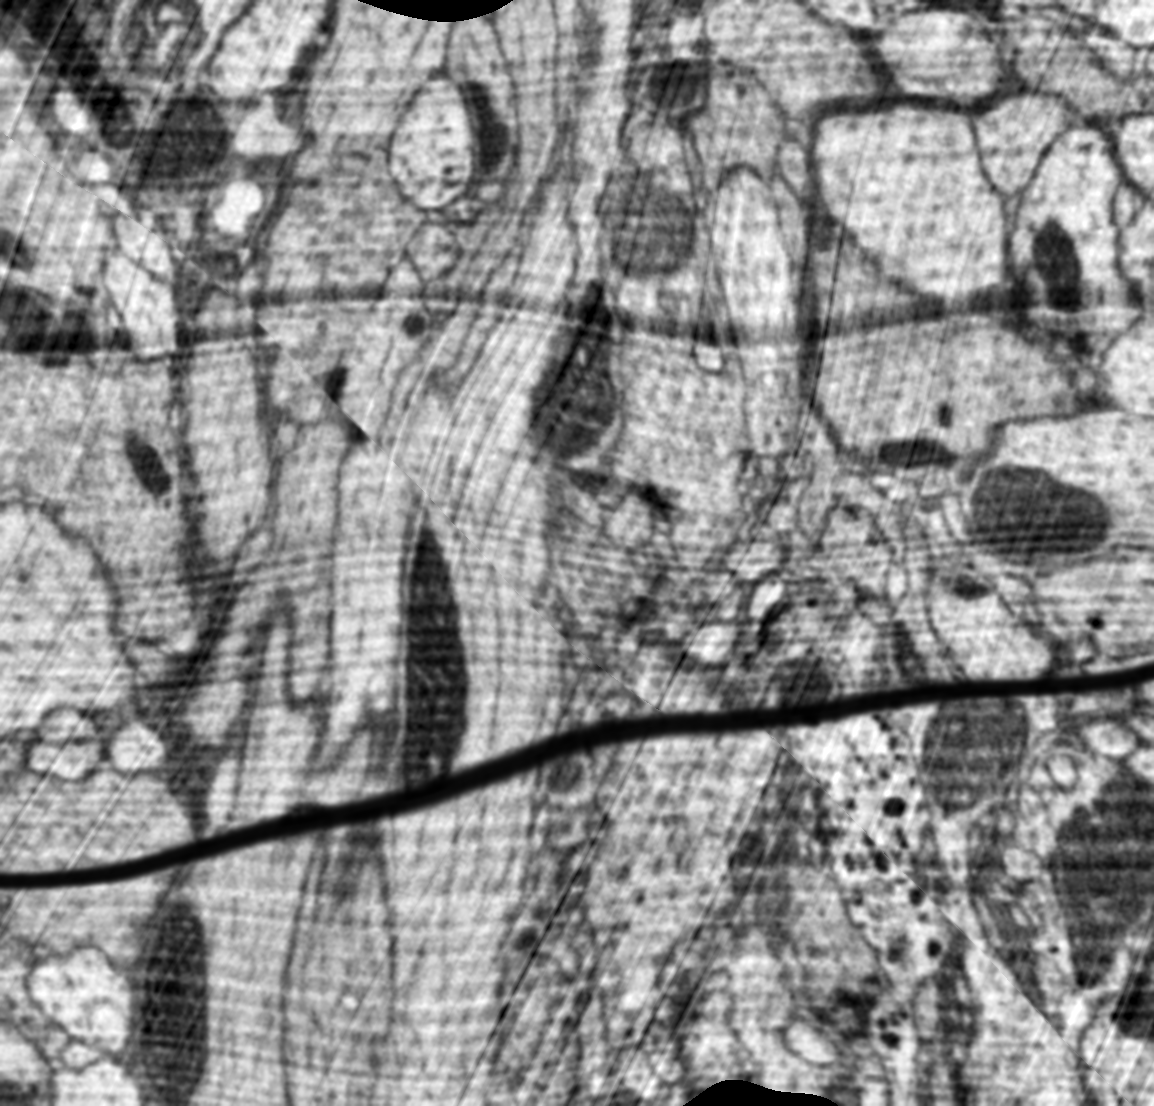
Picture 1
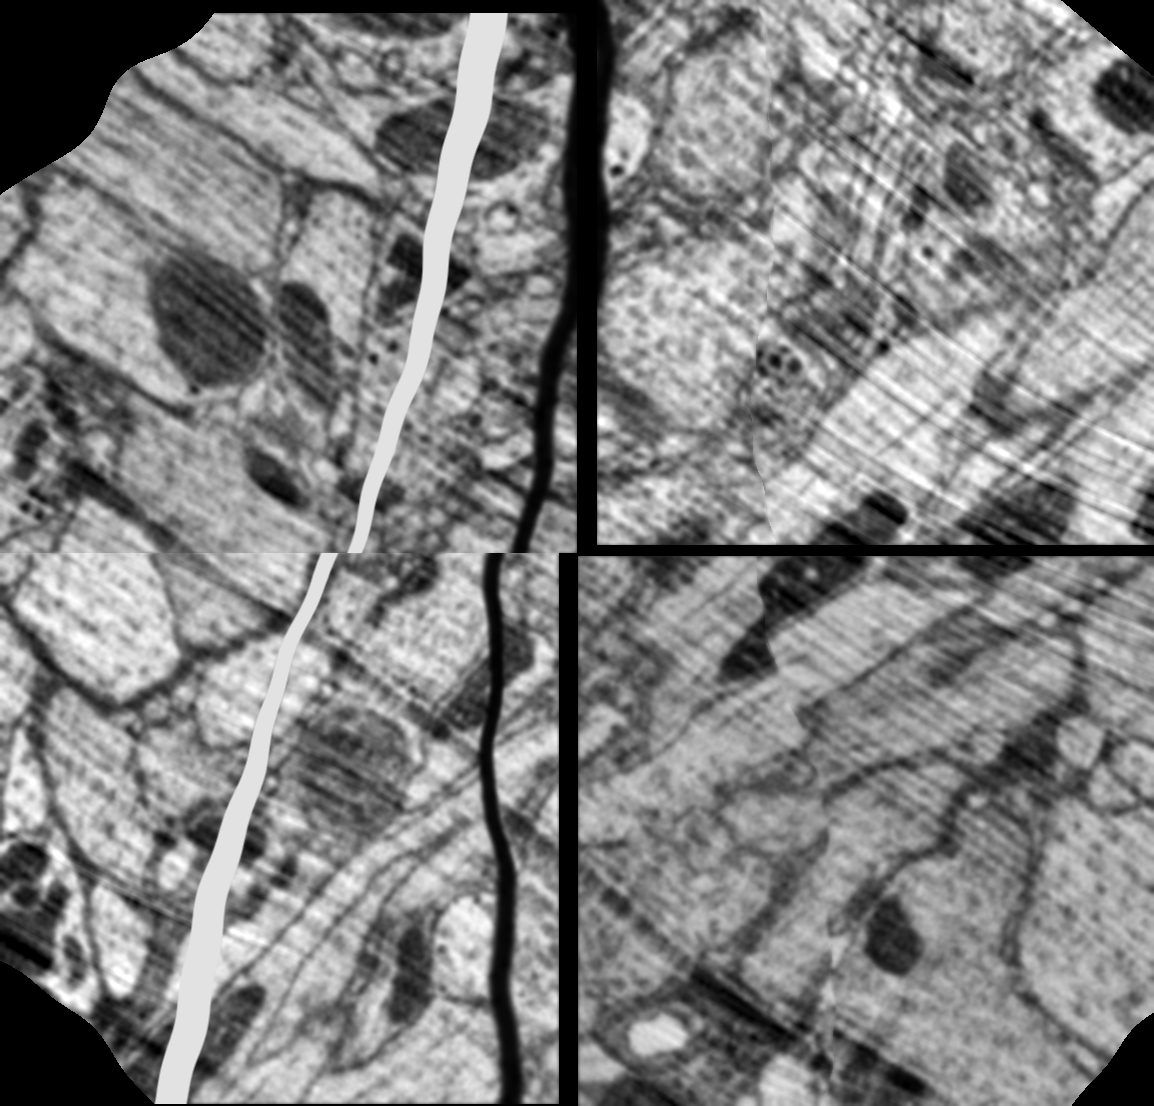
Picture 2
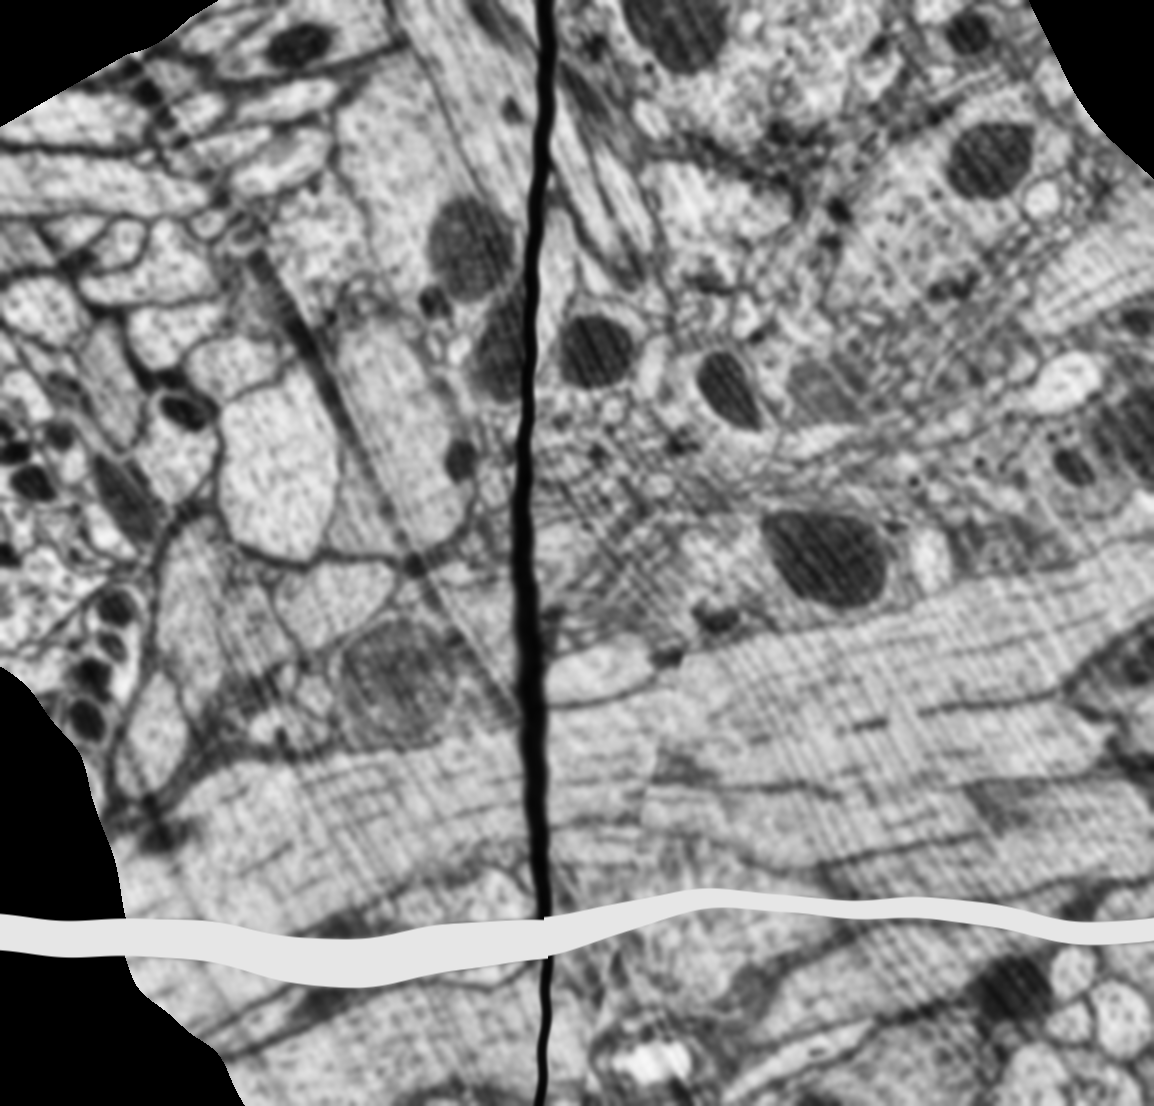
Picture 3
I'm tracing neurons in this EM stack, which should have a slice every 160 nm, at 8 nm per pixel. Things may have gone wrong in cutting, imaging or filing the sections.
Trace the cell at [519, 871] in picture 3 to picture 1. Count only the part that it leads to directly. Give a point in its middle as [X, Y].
[436, 250]

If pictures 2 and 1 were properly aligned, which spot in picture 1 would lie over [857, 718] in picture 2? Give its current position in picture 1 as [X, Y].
[294, 606]

